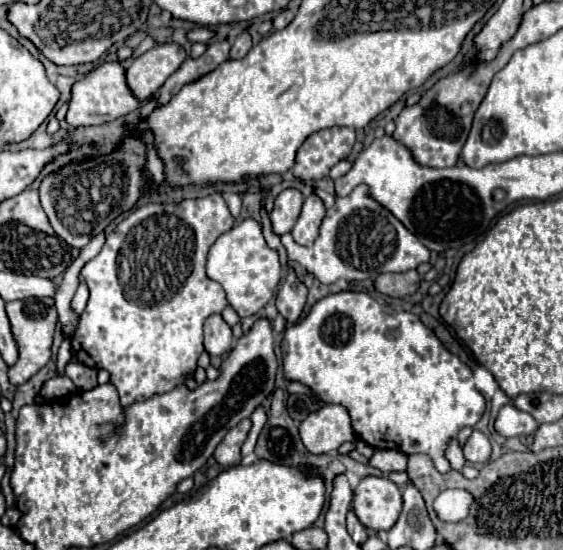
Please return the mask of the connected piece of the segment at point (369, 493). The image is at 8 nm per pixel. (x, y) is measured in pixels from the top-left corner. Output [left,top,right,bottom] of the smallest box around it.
[353,476,401,530]

